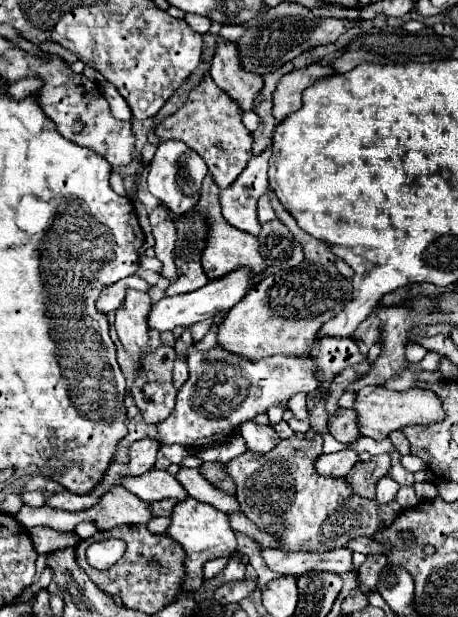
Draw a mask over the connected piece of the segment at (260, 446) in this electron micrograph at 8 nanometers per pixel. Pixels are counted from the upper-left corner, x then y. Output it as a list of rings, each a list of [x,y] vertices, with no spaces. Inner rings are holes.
[[[253,420],[241,426],[241,436],[247,444],[247,450],[253,452],[255,456],[263,456],[279,444],[279,436],[271,426],[259,426]]]

